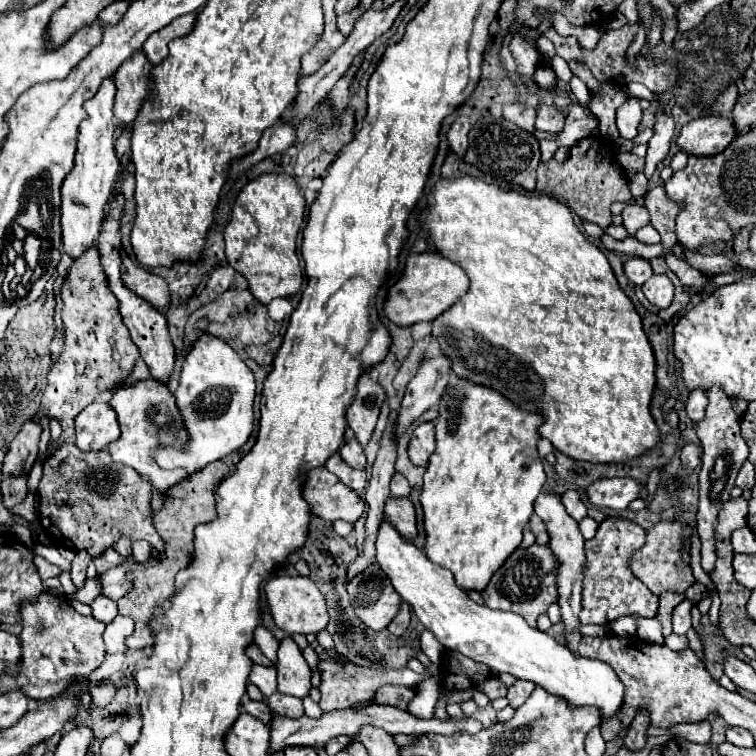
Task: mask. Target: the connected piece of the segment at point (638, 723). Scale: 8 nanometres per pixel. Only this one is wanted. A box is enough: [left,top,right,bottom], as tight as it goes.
[625,709,649,751]

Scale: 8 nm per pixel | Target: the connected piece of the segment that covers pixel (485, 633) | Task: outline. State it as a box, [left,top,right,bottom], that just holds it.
[377,521,625,721]

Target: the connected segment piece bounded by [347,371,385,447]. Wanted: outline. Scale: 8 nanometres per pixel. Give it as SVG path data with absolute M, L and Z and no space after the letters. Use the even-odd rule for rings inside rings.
M367 371L361 373L353 403L347 407L347 419L349 419L349 427L353 429L357 441L363 447L371 439L383 399L385 399L383 387L377 381L373 381Z

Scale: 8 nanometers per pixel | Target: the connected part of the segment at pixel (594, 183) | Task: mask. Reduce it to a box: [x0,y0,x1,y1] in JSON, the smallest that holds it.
[537,137,633,229]

